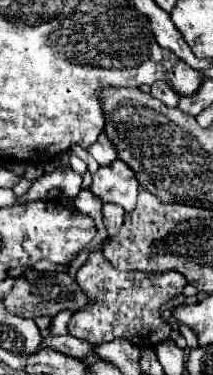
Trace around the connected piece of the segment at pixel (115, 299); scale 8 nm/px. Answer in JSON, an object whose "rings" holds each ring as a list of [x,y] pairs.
{"rings":[[[93,252],[89,260],[77,270],[77,284],[89,296],[89,304],[75,312],[69,320],[69,334],[81,338],[93,346],[111,342],[115,338],[125,338],[131,344],[145,348],[155,346],[169,338],[171,326],[161,318],[161,306],[171,302],[183,292],[187,284],[179,272],[121,272],[111,268],[109,260],[105,260],[103,252]]]}

